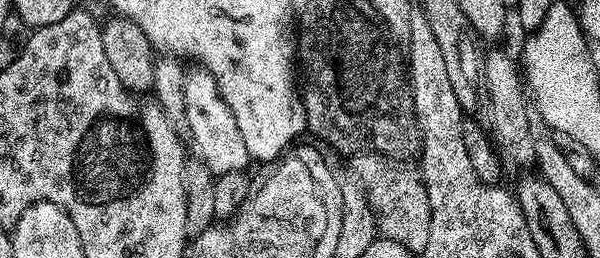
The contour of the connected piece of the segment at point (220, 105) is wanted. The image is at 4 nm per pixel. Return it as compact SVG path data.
M194 68L194 71L190 70L189 73L185 75L184 80L184 104L186 105L186 125L185 127L190 130L190 136L194 140L195 146L198 148L196 150L197 157L201 158L202 161L208 164L208 168L210 171L214 173L215 176L219 176L221 174L226 173L236 173L238 171L245 171L247 169L246 165L252 162L250 157L250 153L248 152L248 148L244 144L244 136L240 136L240 127L236 125L236 116L232 116L232 108L228 108L228 104L224 99L220 96L220 92L218 91L218 85L216 84L216 80L210 75L207 70L201 68Z

